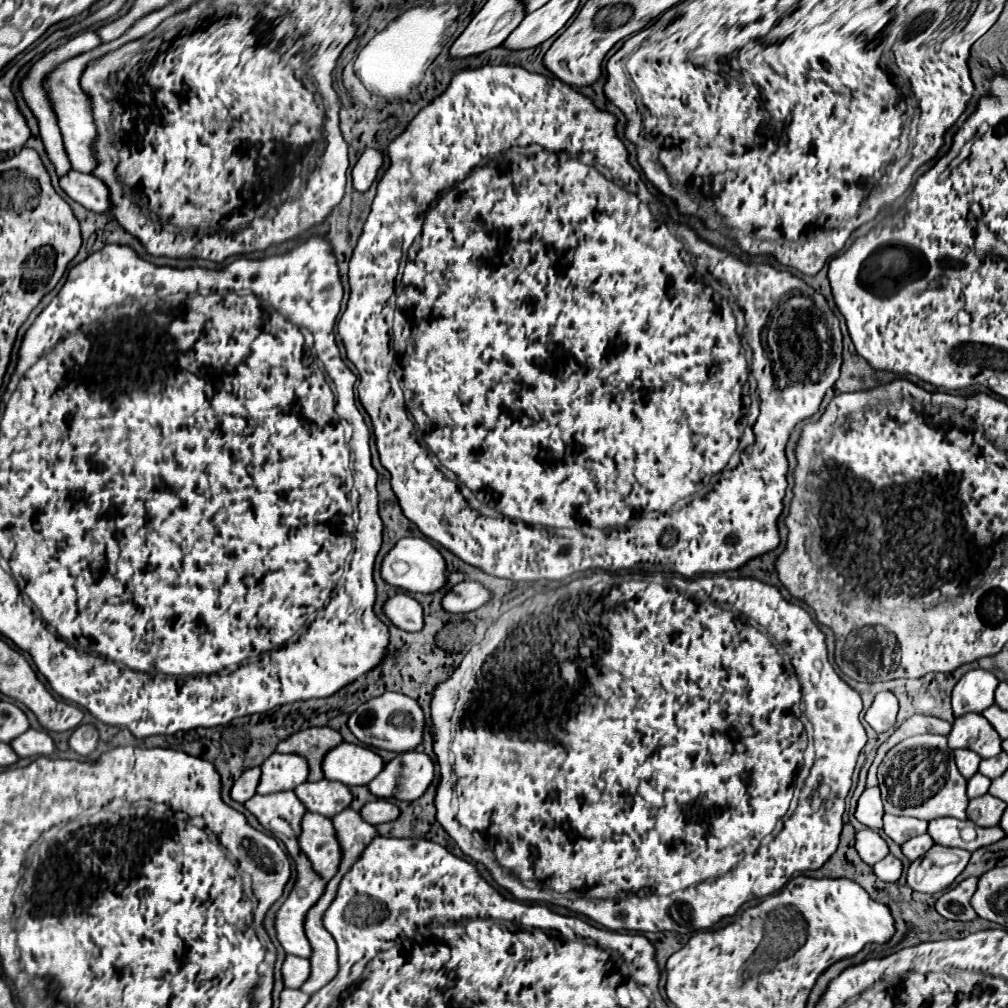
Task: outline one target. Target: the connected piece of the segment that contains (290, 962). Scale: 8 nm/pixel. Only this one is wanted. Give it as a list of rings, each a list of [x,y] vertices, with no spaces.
[[[288,955],[284,965],[282,965],[282,975],[284,975],[284,985],[288,989],[300,989],[302,983],[308,979],[310,973],[310,961],[302,957]]]

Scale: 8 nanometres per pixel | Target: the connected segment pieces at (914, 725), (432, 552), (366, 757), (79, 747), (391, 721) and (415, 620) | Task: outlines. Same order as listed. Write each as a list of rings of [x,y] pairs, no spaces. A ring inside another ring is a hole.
[[[912,715],[910,719],[906,719],[890,737],[888,741],[884,741],[880,747],[878,747],[878,755],[868,771],[868,783],[866,787],[874,787],[878,785],[878,779],[876,779],[876,769],[878,765],[882,763],[884,759],[884,753],[888,753],[888,749],[892,749],[894,745],[898,745],[900,741],[912,737],[912,735],[920,735],[920,733],[936,733],[936,735],[948,735],[950,733],[950,723],[948,721],[942,721],[938,717],[928,717],[928,715]]]
[[[404,537],[382,561],[382,579],[410,593],[436,593],[446,585],[446,561],[440,551],[420,537]]]
[[[342,743],[334,747],[322,763],[324,777],[330,781],[342,781],[348,787],[368,785],[384,769],[384,759],[366,745]],[[356,779],[356,781],[354,781]]]
[[[80,725],[70,735],[70,749],[78,755],[90,755],[98,745],[98,729],[94,725]]]
[[[384,693],[380,697],[374,697],[374,699],[362,703],[350,715],[348,727],[358,737],[358,741],[362,741],[366,745],[404,753],[404,751],[416,749],[422,743],[422,739],[424,739],[424,713],[412,697],[402,695],[402,693]]]
[[[406,593],[390,597],[386,601],[386,605],[384,605],[384,611],[390,617],[390,621],[394,625],[398,625],[400,629],[404,629],[404,631],[416,633],[416,631],[420,631],[424,627],[422,605],[416,599],[408,597]]]

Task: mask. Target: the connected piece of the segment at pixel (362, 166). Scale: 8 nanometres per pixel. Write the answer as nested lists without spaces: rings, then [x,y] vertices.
[[[366,149],[362,153],[362,157],[358,159],[358,163],[354,165],[354,169],[352,169],[354,189],[360,191],[360,193],[368,191],[368,187],[376,179],[380,167],[382,167],[382,153],[376,151],[376,149]]]

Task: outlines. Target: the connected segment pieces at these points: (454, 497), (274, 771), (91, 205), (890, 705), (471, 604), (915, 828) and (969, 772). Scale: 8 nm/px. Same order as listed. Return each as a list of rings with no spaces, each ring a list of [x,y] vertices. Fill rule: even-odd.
[[[484,65],[484,67],[478,67],[478,69],[468,69],[468,71],[460,71],[452,77],[450,85],[446,87],[446,91],[442,95],[438,95],[432,103],[428,103],[412,121],[410,125],[406,127],[406,131],[402,135],[398,135],[390,145],[388,145],[388,159],[390,159],[390,165],[388,169],[384,171],[382,179],[378,181],[378,193],[372,201],[372,211],[364,223],[364,229],[362,229],[362,235],[354,247],[354,253],[352,253],[352,259],[349,261],[349,270],[348,270],[348,280],[350,286],[350,297],[348,299],[346,310],[344,315],[340,317],[338,321],[338,333],[344,341],[344,347],[346,347],[346,353],[348,353],[348,359],[356,365],[358,369],[358,375],[360,375],[360,381],[358,381],[358,389],[360,389],[360,403],[362,407],[366,409],[366,413],[370,415],[372,419],[372,425],[374,425],[374,435],[376,435],[376,447],[378,447],[378,453],[380,453],[380,461],[382,465],[390,471],[392,479],[392,489],[400,501],[400,507],[404,511],[404,515],[430,539],[434,539],[438,545],[446,547],[448,551],[452,551],[456,557],[460,557],[462,561],[466,561],[468,565],[474,565],[478,569],[482,569],[484,573],[490,573],[494,577],[504,577],[504,579],[510,579],[510,581],[538,581],[538,579],[548,579],[548,581],[562,581],[574,573],[582,573],[582,571],[590,571],[590,569],[604,569],[604,571],[622,571],[622,569],[644,569],[646,565],[650,567],[658,567],[658,569],[666,569],[666,563],[668,567],[674,565],[674,573],[680,573],[684,577],[694,577],[694,575],[704,575],[704,573],[726,573],[726,571],[736,571],[740,569],[742,565],[746,565],[750,559],[754,557],[760,557],[772,549],[776,549],[780,545],[780,531],[778,531],[778,517],[782,515],[782,499],[784,499],[784,493],[786,493],[786,487],[788,487],[788,481],[786,481],[786,473],[788,473],[788,459],[786,459],[786,443],[790,439],[790,433],[792,429],[804,421],[804,419],[810,419],[814,417],[818,411],[820,411],[820,403],[824,399],[824,393],[838,381],[840,377],[840,367],[842,367],[842,333],[840,333],[840,325],[838,325],[838,319],[834,317],[834,313],[828,309],[824,297],[810,285],[806,285],[800,277],[792,275],[790,271],[776,271],[770,263],[746,263],[742,261],[738,255],[726,251],[726,249],[718,249],[714,247],[712,243],[700,239],[696,235],[696,231],[692,231],[688,227],[688,249],[692,249],[692,253],[696,253],[696,257],[700,259],[700,263],[706,263],[710,273],[716,275],[716,277],[724,277],[726,285],[730,285],[732,293],[736,295],[736,303],[744,309],[743,311],[737,307],[733,307],[732,303],[728,299],[716,299],[714,297],[714,291],[710,289],[710,283],[702,277],[696,277],[696,269],[694,269],[694,263],[692,263],[692,255],[690,251],[686,251],[684,243],[670,231],[670,227],[666,225],[664,217],[650,211],[648,205],[651,202],[651,199],[648,198],[648,190],[646,184],[642,181],[640,173],[630,165],[628,161],[628,151],[624,147],[624,143],[618,139],[618,133],[616,133],[616,123],[618,123],[618,117],[610,111],[604,111],[604,109],[598,109],[594,105],[594,99],[588,97],[588,95],[582,95],[580,91],[568,87],[566,83],[562,83],[560,79],[556,77],[548,77],[548,75],[542,75],[542,73],[532,73],[520,65]],[[528,143],[540,143],[544,147],[544,151],[536,153],[536,155],[522,155],[520,151],[516,149],[508,149],[512,145],[528,145]],[[424,213],[424,221],[422,221],[422,229],[420,233],[414,237],[412,245],[408,247],[408,261],[406,261],[406,267],[404,267],[404,273],[402,273],[402,279],[400,279],[400,287],[396,289],[394,285],[394,279],[396,279],[396,271],[398,271],[398,263],[400,263],[400,257],[402,257],[402,237],[404,237],[404,221],[408,219],[416,219]],[[792,293],[792,301],[784,301],[784,309],[780,309],[780,301]],[[746,315],[746,327],[742,331],[744,339],[750,343],[752,347],[752,373],[758,377],[758,395],[762,399],[762,405],[760,405],[760,417],[758,421],[754,423],[754,433],[756,433],[756,443],[746,447],[740,455],[742,463],[732,469],[732,471],[726,471],[726,463],[730,461],[730,457],[736,453],[738,449],[738,439],[742,437],[744,433],[744,427],[748,425],[746,423],[746,415],[748,415],[748,407],[750,407],[750,395],[748,395],[748,387],[750,387],[750,365],[748,365],[748,359],[746,359],[746,349],[742,345],[742,337],[738,333],[738,327],[736,327],[737,321],[745,321]],[[614,347],[624,347],[626,353],[614,353]],[[792,385],[792,403],[788,403],[788,387]],[[416,425],[418,429],[422,431],[422,441],[420,437],[416,435]],[[440,461],[446,463],[446,467],[462,481],[458,483],[456,477],[452,477],[448,473],[448,469],[444,469],[444,465],[440,465]],[[470,491],[474,493],[474,497],[480,501],[480,503],[488,503],[488,505],[494,505],[494,509],[502,515],[502,519],[490,519],[490,517],[484,517],[480,515],[480,511],[472,505],[472,495]],[[682,499],[688,499],[688,505],[684,505],[682,509],[674,509],[672,507],[682,501]]]
[[[272,753],[262,763],[262,777],[260,777],[258,793],[268,795],[268,793],[294,789],[308,779],[308,773],[310,769],[308,769],[306,757],[302,759],[296,753],[290,753],[290,755]]]
[[[70,171],[60,177],[60,187],[72,201],[84,205],[94,213],[108,213],[112,207],[108,187],[96,175]]]
[[[882,691],[874,697],[874,703],[866,711],[864,719],[876,733],[884,733],[894,727],[898,713],[898,701],[890,691]]]
[[[462,581],[442,599],[442,607],[450,613],[468,613],[488,605],[492,597],[492,591],[486,589],[482,583]]]
[[[884,815],[884,833],[898,845],[904,845],[908,839],[922,835],[926,831],[928,831],[928,821],[920,821],[914,817]]]
[[[956,749],[954,751],[954,757],[956,757],[956,765],[958,765],[958,771],[970,779],[976,771],[978,771],[978,763],[982,761],[978,753],[970,751],[970,749]]]

